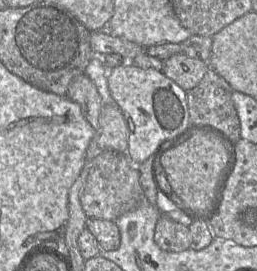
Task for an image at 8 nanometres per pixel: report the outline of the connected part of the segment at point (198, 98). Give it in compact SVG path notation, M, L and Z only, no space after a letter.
M209 66L200 82L186 91L191 124L214 126L234 141L240 139L240 122L233 105L232 88Z

